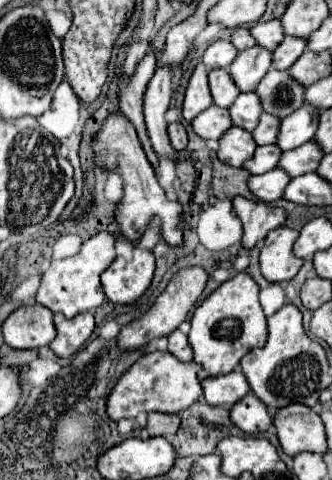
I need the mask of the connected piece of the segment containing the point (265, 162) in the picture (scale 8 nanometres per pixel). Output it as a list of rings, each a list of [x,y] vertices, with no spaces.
[[[269,144],[269,146],[259,146],[253,154],[251,160],[247,160],[243,164],[243,168],[249,172],[249,174],[265,174],[269,170],[275,168],[275,164],[279,162],[279,148],[275,148],[275,144]]]

